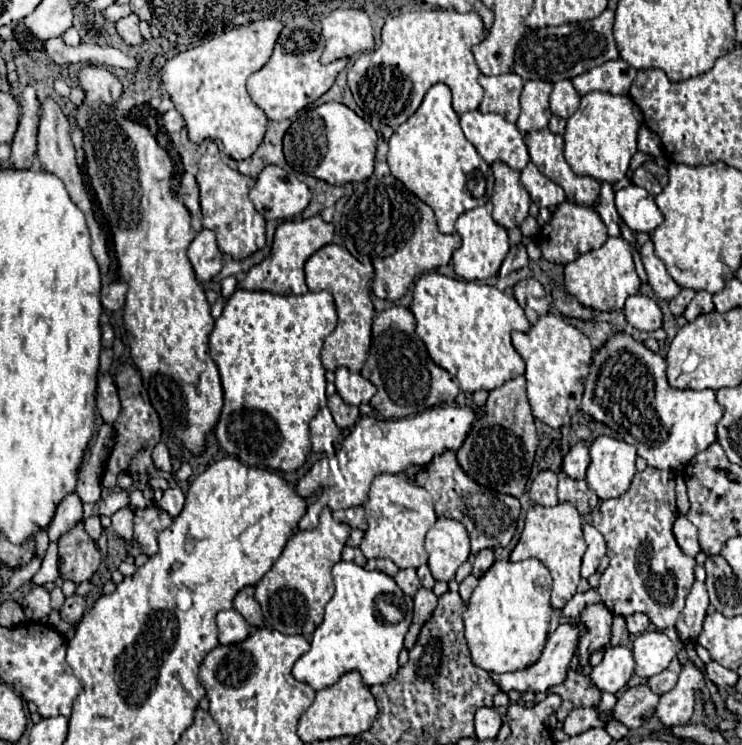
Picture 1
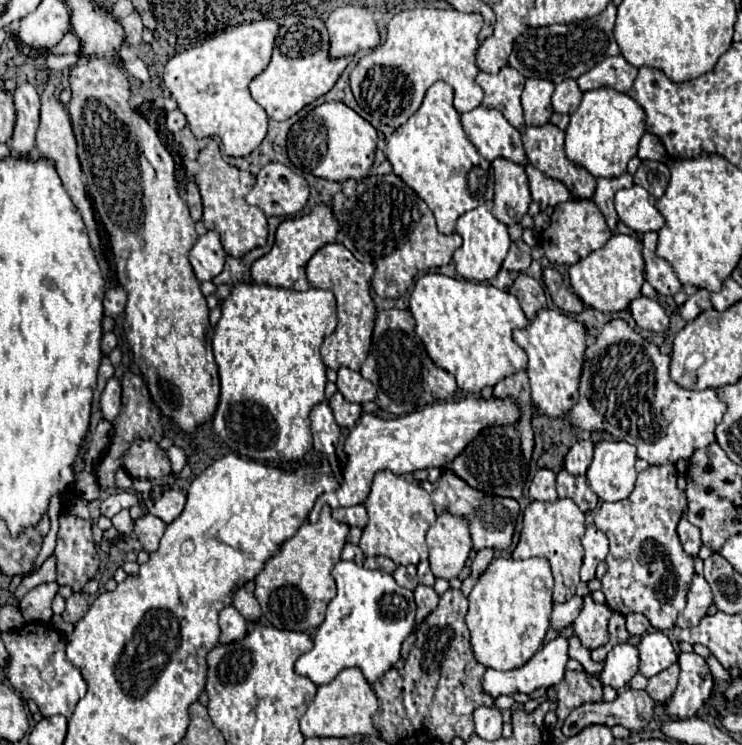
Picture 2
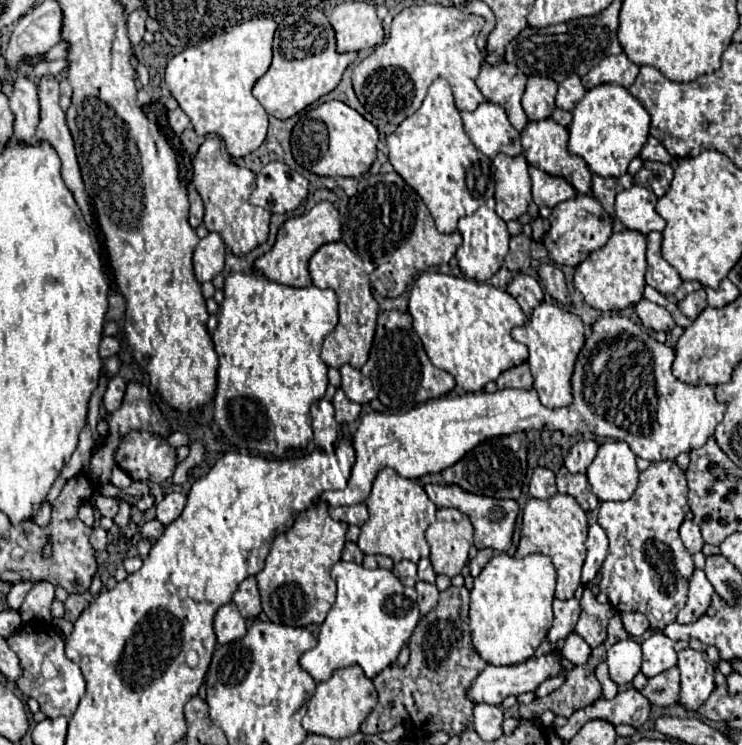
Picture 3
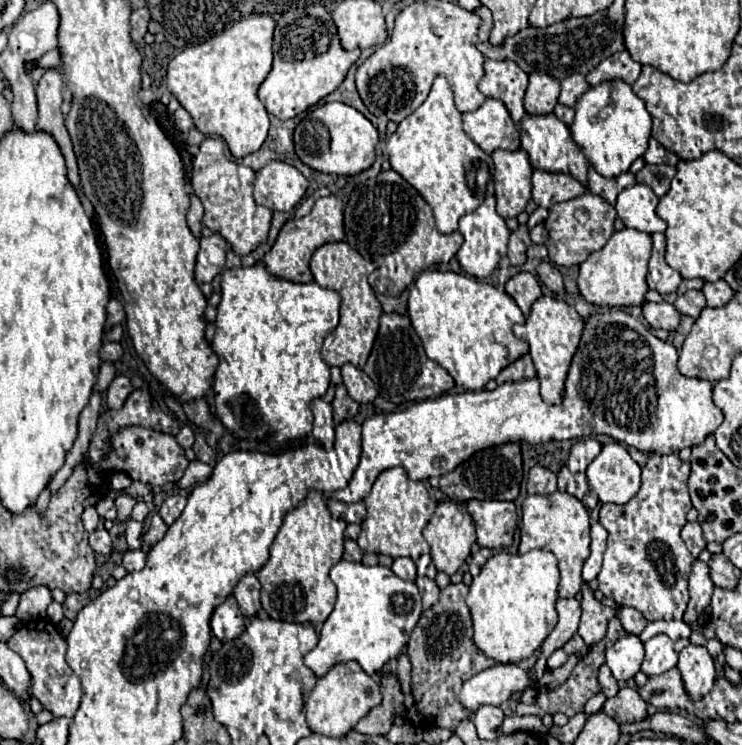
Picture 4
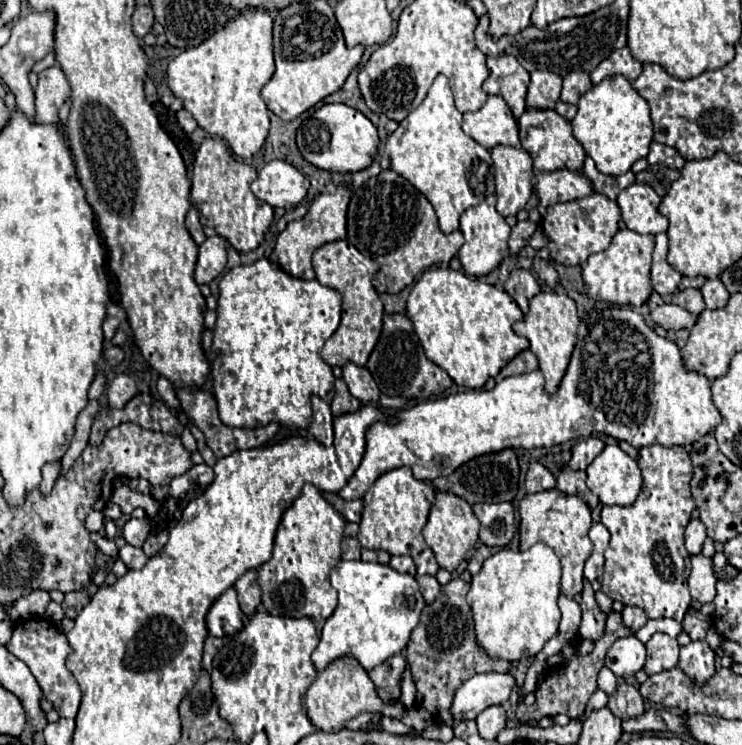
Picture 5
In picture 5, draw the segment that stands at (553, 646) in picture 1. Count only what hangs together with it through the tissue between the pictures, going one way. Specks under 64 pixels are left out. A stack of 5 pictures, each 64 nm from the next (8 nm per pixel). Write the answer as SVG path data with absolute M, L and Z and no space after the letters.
M486 672L476 674L466 680L452 704L452 714L456 720L474 720L484 708L492 704L504 704L516 684L516 678L510 672Z

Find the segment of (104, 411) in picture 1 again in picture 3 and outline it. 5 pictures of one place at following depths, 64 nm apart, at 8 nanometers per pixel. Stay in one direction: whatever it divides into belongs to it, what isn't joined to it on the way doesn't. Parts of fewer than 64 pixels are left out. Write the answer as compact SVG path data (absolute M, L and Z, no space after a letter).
M112 376L110 384L108 384L108 390L104 394L104 400L102 400L108 414L112 414L112 412L116 412L120 408L124 392L126 392L126 382L120 376Z

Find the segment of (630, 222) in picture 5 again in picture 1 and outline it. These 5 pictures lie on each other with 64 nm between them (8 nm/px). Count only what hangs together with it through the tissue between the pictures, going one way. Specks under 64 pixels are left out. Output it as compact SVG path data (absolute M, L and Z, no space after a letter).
M634 184L616 192L616 210L628 224L628 228L634 232L650 234L664 220L662 212L654 202L654 196L650 196L644 188Z

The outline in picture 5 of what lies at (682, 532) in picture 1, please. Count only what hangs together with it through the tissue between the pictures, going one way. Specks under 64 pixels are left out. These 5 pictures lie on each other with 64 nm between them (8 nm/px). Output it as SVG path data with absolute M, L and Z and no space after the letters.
M690 520L690 524L684 530L684 540L686 540L686 548L690 554L700 554L704 540L706 540L704 524L700 524L700 520Z

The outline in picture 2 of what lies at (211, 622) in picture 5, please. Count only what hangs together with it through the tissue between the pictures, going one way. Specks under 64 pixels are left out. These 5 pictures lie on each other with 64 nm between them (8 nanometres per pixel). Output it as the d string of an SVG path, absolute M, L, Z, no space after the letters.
M234 606L224 608L220 612L218 622L220 622L220 644L230 644L230 642L242 640L248 632L248 622Z

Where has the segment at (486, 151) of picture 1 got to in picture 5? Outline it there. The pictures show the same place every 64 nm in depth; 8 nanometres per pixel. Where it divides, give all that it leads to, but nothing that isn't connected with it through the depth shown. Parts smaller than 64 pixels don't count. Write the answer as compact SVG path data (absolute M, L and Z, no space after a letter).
M488 96L486 104L480 110L464 114L462 128L486 150L492 150L498 144L502 146L520 144L518 124L502 96Z

